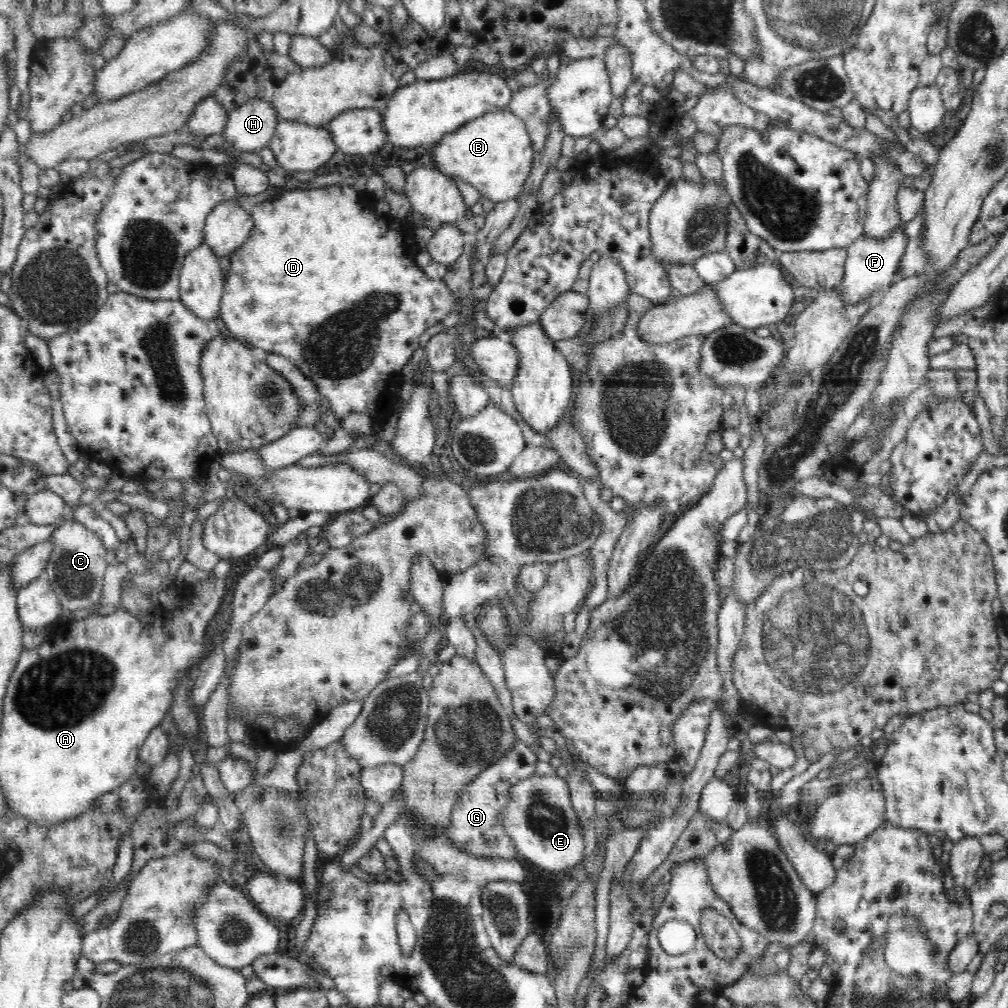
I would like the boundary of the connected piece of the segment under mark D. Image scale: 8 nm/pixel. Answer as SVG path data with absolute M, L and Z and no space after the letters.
M340 184L314 189L292 189L281 191L256 204L252 210L253 228L244 244L231 256L231 266L225 275L223 295L219 310L219 323L227 327L232 338L251 347L263 348L268 353L278 352L279 355L290 359L311 380L317 391L330 405L331 411L338 417L344 418L350 412L366 412L374 423L384 422L388 416L397 412L401 404L400 386L403 381L402 366L406 366L420 348L420 336L434 324L444 320L450 312L461 312L462 305L453 295L450 287L442 280L430 279L415 262L418 246L416 245L413 228L406 220L392 217L389 213L379 216L372 208L362 206L360 192L353 187Z

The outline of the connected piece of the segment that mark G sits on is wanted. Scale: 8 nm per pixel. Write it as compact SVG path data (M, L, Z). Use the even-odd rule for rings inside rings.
M522 741L519 742L498 762L486 766L474 780L469 782L462 790L459 799L454 803L448 829L448 838L460 850L476 858L505 858L516 860L519 855L516 845L502 827L500 812L505 810L510 800L510 788L524 778L535 774L536 763L539 758Z

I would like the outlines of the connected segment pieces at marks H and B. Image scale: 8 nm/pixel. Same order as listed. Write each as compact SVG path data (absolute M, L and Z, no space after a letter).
M250 99L228 116L224 141L235 149L253 152L266 147L279 124L276 109L264 99Z
M495 111L480 116L475 120L470 120L456 131L449 132L444 135L435 145L433 145L433 164L444 176L448 178L459 178L463 182L468 182L476 187L479 192L492 202L517 198L523 191L524 183L530 174L533 163L533 151L528 130L525 128L524 122L511 111Z

